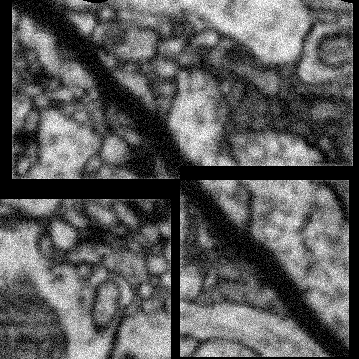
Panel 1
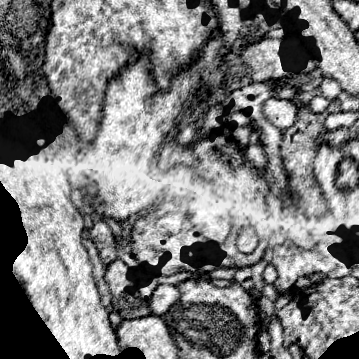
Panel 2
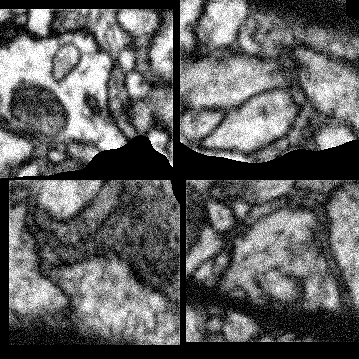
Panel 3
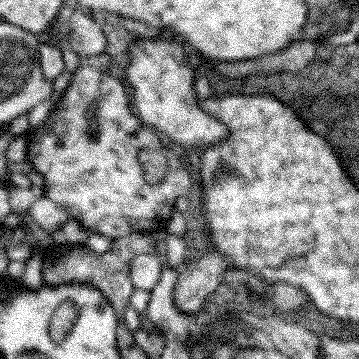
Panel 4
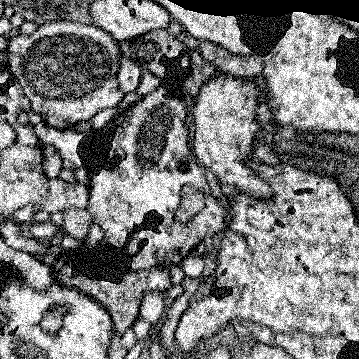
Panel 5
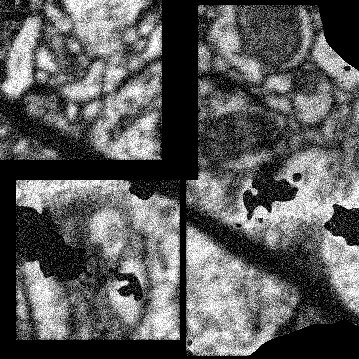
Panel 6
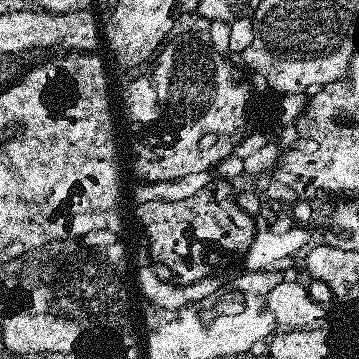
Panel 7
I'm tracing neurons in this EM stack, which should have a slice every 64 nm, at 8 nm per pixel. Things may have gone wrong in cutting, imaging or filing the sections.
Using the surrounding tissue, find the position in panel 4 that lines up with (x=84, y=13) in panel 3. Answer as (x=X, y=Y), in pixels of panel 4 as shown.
(x=88, y=263)

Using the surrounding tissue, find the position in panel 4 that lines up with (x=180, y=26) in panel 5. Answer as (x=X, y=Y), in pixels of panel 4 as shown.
(x=77, y=2)

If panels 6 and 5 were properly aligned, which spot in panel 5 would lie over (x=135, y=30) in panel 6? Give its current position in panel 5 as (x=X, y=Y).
(x=52, y=163)

